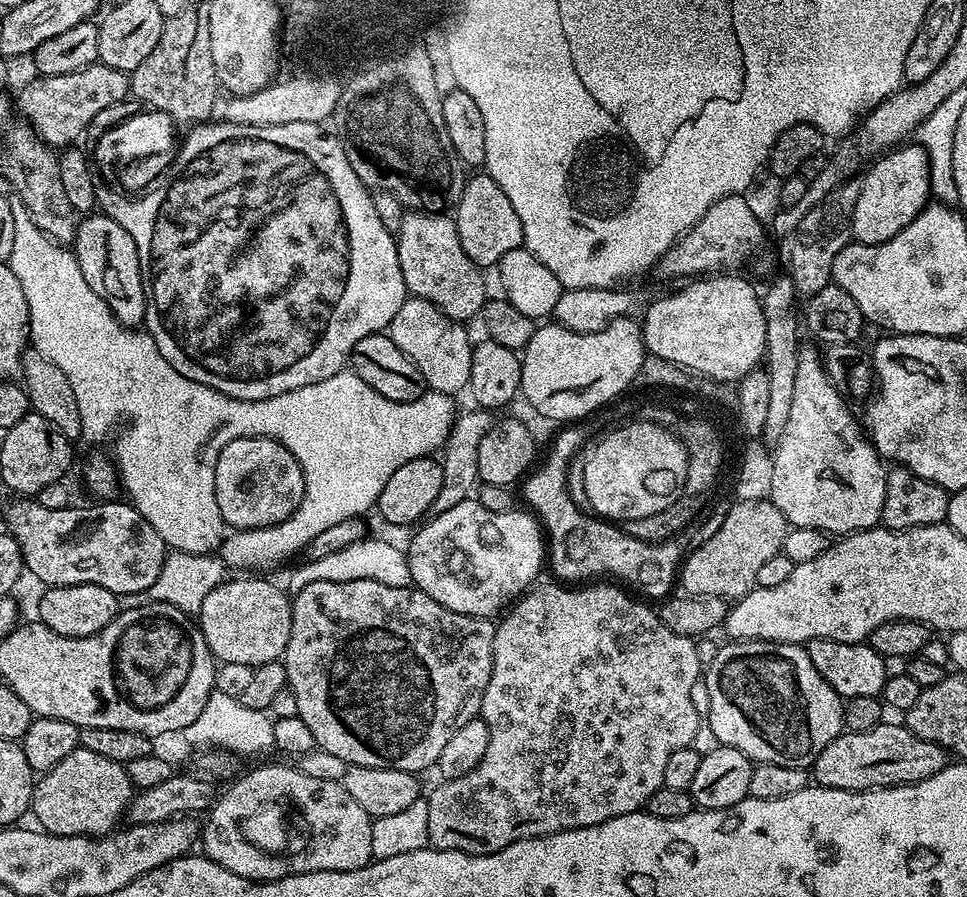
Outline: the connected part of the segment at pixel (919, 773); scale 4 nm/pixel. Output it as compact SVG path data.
M881 722L874 730L865 732L841 732L830 746L826 746L826 750L822 750L822 754L816 756L810 769L815 783L822 788L866 792L897 784L916 784L938 774L938 770L946 766L946 753L942 746L918 738L903 723L888 723Z

